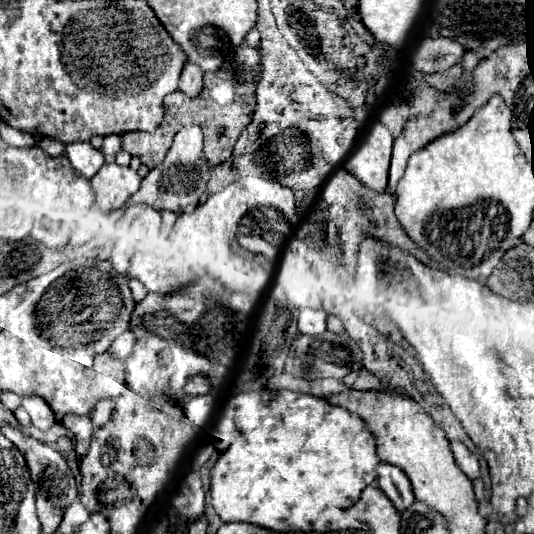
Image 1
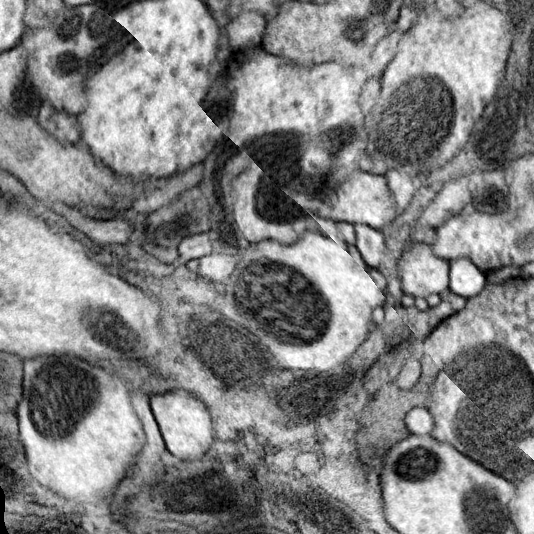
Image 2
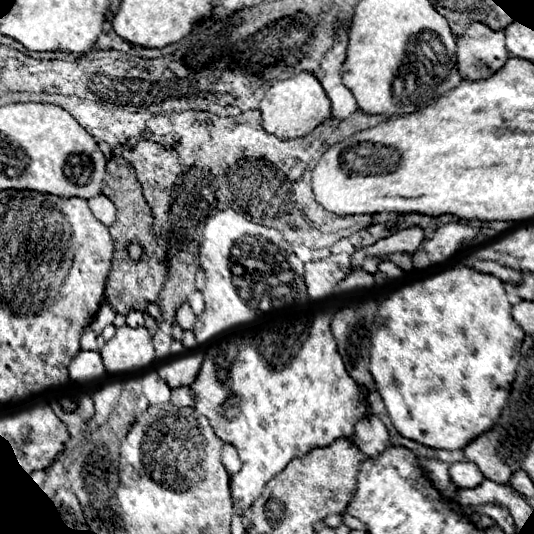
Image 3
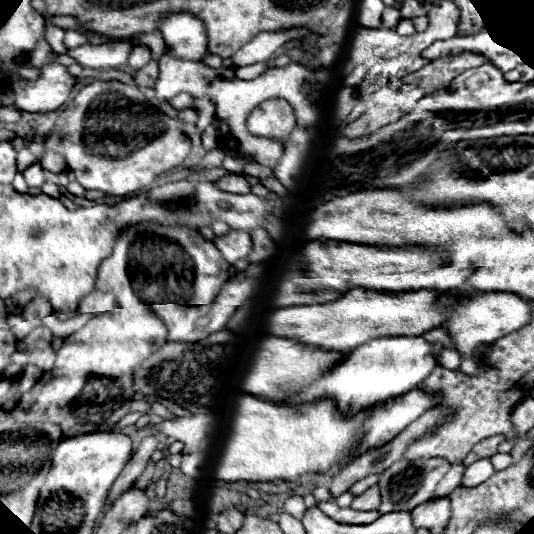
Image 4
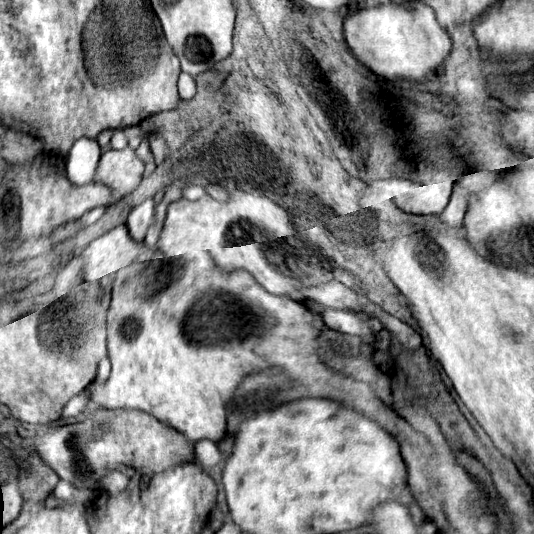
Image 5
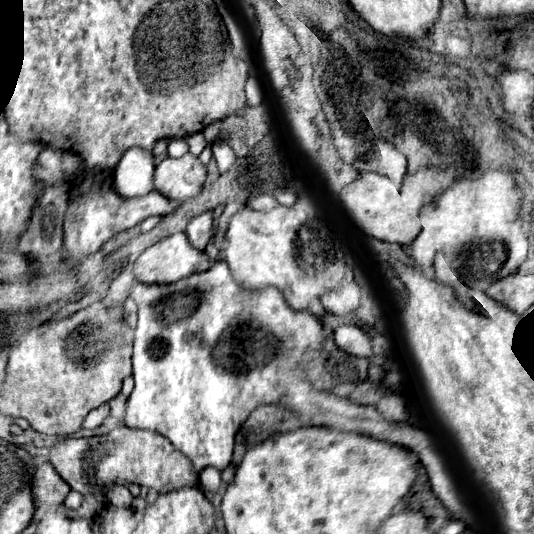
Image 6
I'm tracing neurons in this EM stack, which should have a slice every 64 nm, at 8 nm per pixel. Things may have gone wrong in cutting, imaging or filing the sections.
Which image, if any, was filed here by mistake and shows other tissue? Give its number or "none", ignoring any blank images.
4

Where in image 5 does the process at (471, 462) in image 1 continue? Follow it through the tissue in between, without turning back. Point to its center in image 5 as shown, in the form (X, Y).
(519, 505)

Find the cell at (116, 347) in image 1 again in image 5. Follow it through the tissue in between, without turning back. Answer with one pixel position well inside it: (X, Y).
(104, 367)

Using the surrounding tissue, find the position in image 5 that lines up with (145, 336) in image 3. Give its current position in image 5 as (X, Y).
(139, 172)

